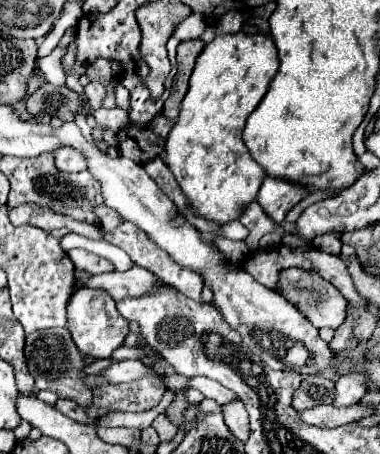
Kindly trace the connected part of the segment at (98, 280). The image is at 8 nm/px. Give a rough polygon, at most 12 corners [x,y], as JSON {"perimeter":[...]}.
{"perimeter":[[133,266],[127,272],[91,276],[87,286],[107,290],[115,302],[145,294],[155,274]]}

